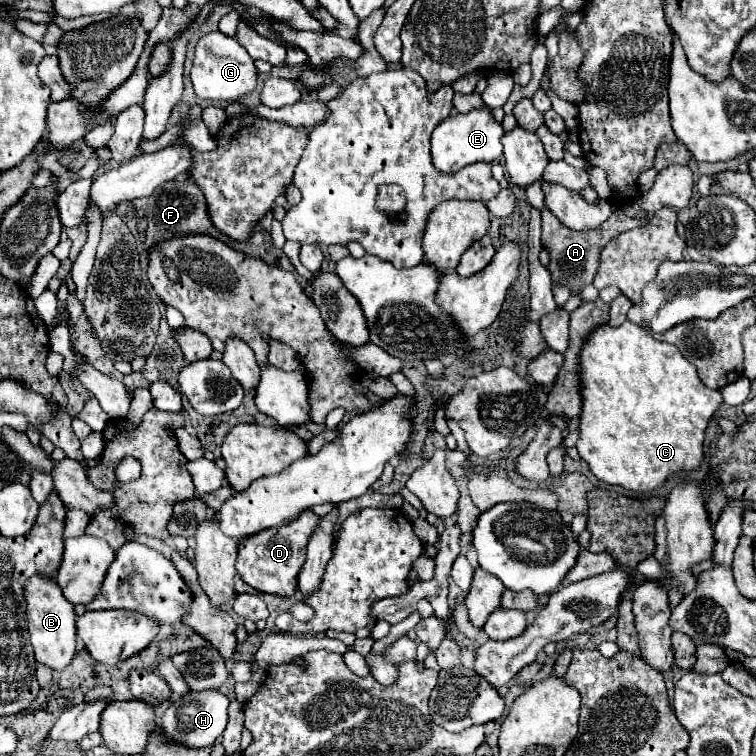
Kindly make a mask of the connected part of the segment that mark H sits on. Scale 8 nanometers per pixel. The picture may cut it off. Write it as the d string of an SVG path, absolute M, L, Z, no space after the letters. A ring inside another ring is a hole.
M189 691L183 699L177 699L169 705L165 715L161 717L161 733L167 737L171 743L191 747L191 749L201 749L201 747L211 747L217 737L223 735L225 725L227 725L227 707L229 699L221 691Z

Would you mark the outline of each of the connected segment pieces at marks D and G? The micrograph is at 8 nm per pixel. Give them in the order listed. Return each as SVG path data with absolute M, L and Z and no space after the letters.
M305 511L301 519L289 523L287 527L279 527L279 531L263 531L263 535L255 535L255 539L247 539L247 543L241 543L237 557L239 577L261 593L291 597L297 589L297 575L305 563L307 543L317 531L319 521L319 515L315 515L313 511Z
M213 31L203 35L197 41L195 47L195 61L193 61L193 69L191 69L191 81L195 87L195 93L203 99L213 99L213 101L229 101L227 109L227 117L235 117L247 113L247 107L239 105L235 99L241 95L247 95L255 89L257 85L257 69L253 65L253 59L247 55L247 51L233 39L223 35L221 31Z

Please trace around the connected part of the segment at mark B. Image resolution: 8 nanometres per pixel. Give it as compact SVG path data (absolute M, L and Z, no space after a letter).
M35 575L27 581L25 587L25 599L27 599L27 623L29 623L29 635L31 645L35 651L35 659L55 671L63 671L73 655L75 655L75 611L73 605L67 603L63 593L59 591L59 585L53 579L45 579Z

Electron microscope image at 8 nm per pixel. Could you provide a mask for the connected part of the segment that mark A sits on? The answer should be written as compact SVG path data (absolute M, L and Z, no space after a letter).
M541 209L541 217L543 217L543 235L541 235L541 243L543 247L549 251L549 273L553 283L565 285L567 289L571 289L573 293L581 291L585 285L593 283L593 277L597 273L599 267L599 253L601 249L619 233L629 231L629 229L637 229L637 227L645 227L649 225L649 219L631 219L627 217L623 211L613 213L603 227L591 229L591 231L573 231L569 227L563 227L563 223L559 223L559 219L555 219L553 213L549 213L547 209Z

